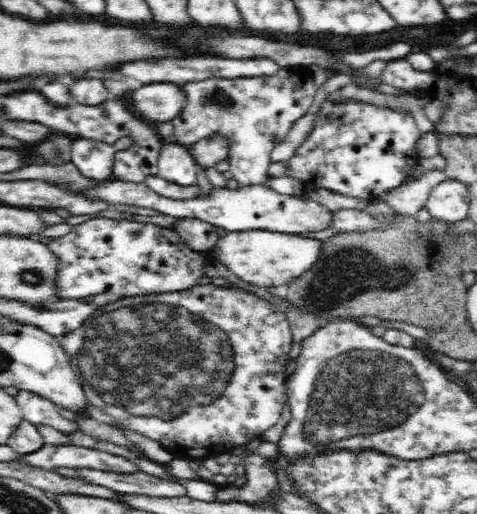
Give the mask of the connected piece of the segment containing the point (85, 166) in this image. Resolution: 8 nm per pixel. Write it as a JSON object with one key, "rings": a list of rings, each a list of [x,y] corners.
{"rings":[[[122,137],[118,143],[110,145],[103,141],[78,139],[72,145],[72,164],[76,171],[89,181],[99,184],[113,177],[116,153],[131,147],[132,139]]]}

